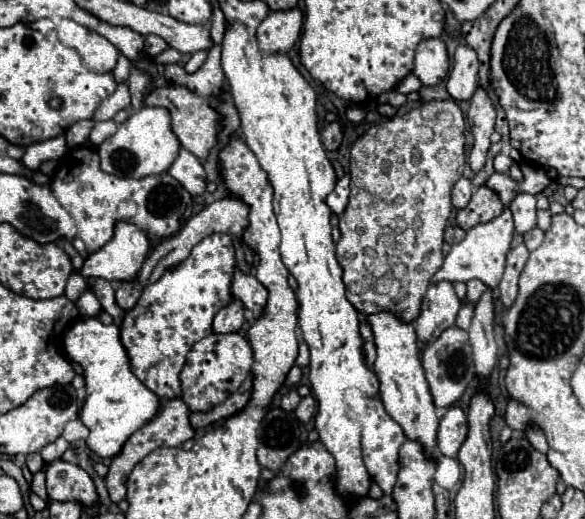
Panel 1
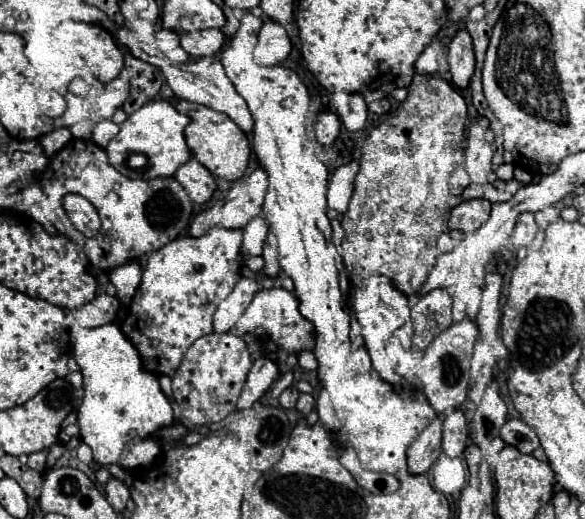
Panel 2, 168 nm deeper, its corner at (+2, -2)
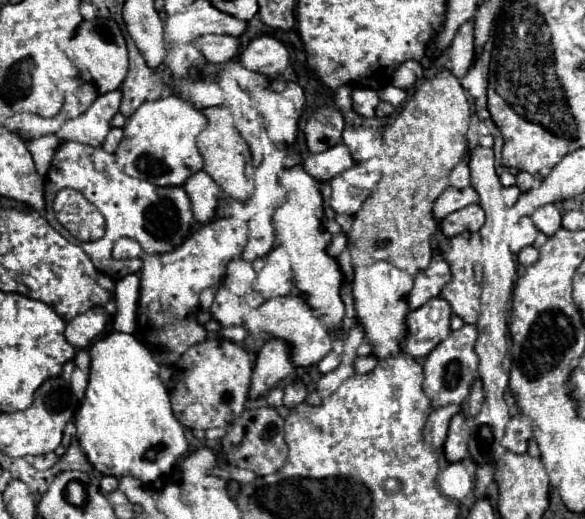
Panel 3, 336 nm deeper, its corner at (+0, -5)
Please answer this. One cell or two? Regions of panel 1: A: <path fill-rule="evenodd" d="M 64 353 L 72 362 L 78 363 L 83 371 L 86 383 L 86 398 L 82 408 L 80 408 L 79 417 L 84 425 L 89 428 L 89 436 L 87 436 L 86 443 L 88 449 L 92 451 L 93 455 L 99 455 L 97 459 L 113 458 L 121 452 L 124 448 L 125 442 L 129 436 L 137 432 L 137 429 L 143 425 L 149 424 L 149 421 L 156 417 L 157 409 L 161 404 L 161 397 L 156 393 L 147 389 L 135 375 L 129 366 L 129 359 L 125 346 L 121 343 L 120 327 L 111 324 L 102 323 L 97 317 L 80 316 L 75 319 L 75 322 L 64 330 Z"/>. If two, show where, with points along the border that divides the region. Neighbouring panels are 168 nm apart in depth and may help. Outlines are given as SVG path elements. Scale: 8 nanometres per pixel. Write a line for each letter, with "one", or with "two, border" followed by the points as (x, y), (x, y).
A: one

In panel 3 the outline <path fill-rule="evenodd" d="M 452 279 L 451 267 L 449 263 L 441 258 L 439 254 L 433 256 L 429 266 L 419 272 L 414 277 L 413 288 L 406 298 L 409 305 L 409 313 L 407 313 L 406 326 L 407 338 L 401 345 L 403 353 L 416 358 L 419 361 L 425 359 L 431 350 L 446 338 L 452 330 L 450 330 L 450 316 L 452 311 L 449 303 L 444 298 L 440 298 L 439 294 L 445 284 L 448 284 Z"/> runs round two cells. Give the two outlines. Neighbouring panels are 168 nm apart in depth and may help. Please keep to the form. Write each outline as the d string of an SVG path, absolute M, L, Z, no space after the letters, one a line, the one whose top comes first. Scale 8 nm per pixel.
M439 254L433 256L429 266L414 277L413 288L406 298L409 309L417 309L430 298L439 297L441 289L452 279L449 263Z
M430 298L423 306L407 313L407 338L401 345L403 353L419 361L446 338L450 330L452 311L444 298Z

